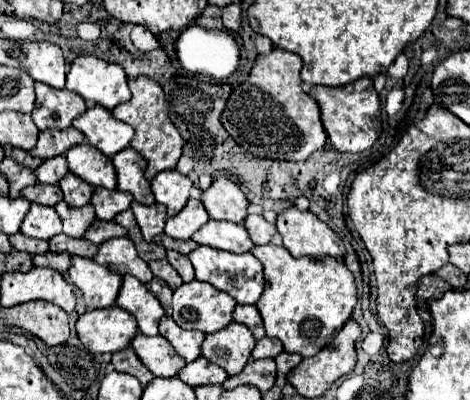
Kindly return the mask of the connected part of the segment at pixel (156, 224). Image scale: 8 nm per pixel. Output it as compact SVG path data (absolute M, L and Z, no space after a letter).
M133 201L131 203L131 209L135 213L135 219L137 219L139 227L141 227L141 233L143 233L143 239L145 241L151 241L155 235L161 235L163 233L165 219L167 219L165 205L161 205L161 203L141 205L141 203Z

